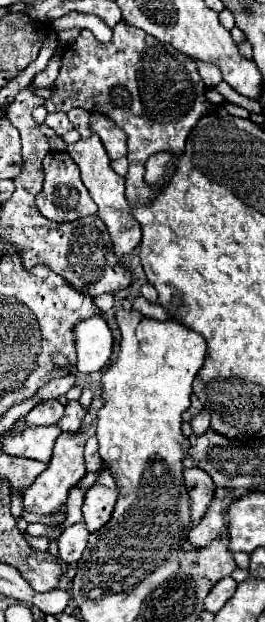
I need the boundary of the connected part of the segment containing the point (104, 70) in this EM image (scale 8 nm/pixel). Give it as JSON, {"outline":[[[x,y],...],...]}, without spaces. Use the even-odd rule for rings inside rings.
{"outline":[[[123,20],[115,26],[113,40],[105,46],[99,44],[99,48],[93,32],[87,28],[81,30],[79,38],[65,48],[61,62],[53,96],[45,102],[47,110],[67,112],[73,106],[79,106],[89,112],[107,114],[127,134],[129,172],[125,176],[125,194],[131,204],[147,204],[155,196],[155,188],[149,188],[143,182],[145,160],[161,150],[181,154],[189,130],[207,110],[215,108],[205,98],[207,88],[199,78],[195,62],[173,46],[151,38],[147,32],[133,28]],[[143,120],[151,122],[151,134],[157,132],[157,140],[161,142],[143,142]]]}

